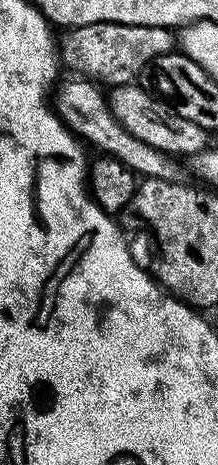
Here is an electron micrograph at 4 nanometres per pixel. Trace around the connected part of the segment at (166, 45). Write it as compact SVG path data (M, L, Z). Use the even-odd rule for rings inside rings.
M89 24L71 28L60 40L60 60L71 68L71 73L94 82L103 80L106 86L129 84L145 73L158 56L171 51L176 36L171 29L160 26L136 26L135 24Z

